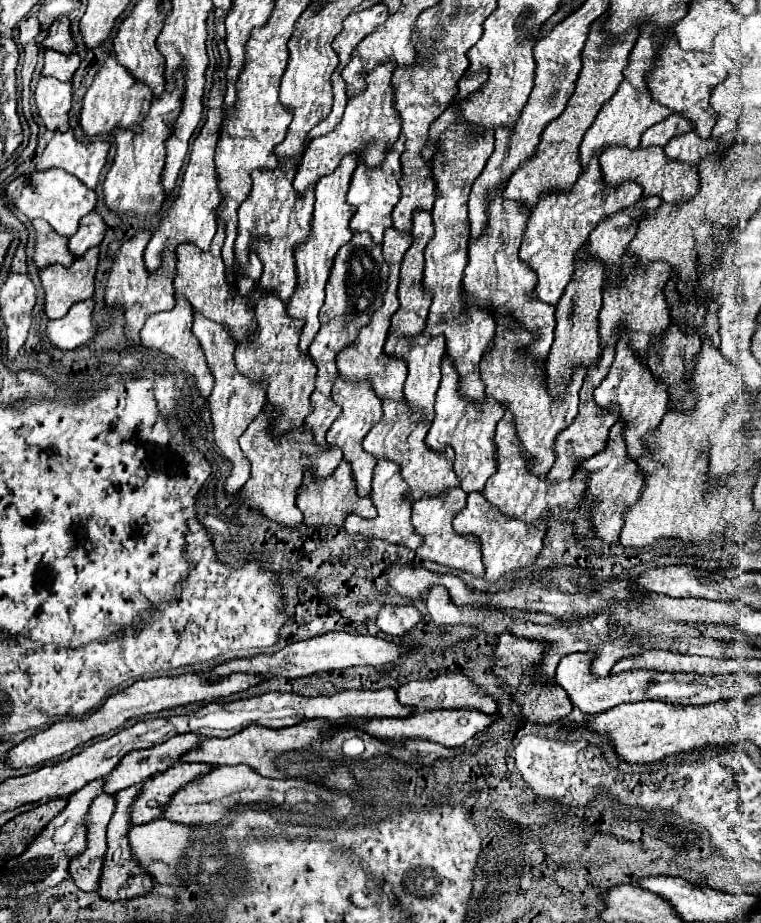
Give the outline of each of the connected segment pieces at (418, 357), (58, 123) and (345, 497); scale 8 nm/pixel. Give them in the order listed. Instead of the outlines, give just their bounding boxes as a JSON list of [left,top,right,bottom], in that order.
[[385,336,445,424],[35,76,71,132],[297,462,377,528]]

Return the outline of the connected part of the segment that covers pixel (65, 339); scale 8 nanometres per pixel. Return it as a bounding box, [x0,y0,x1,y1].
[47,300,95,350]

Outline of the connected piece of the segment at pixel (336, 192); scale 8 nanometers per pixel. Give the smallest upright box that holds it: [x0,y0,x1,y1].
[287,156,357,354]

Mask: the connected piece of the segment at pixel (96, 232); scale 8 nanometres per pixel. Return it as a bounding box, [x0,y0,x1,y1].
[69,212,107,258]

